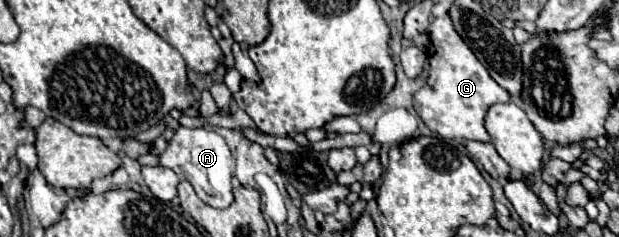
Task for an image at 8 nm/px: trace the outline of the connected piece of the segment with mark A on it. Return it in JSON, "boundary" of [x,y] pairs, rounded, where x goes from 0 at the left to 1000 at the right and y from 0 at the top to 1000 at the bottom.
{"boundary":[[[286,540],[270,633],[257,658],[257,692],[279,717],[292,759],[309,768],[318,827],[331,861],[344,878],[367,878],[376,852],[376,658],[363,591],[351,574],[351,557],[334,540]]]}

